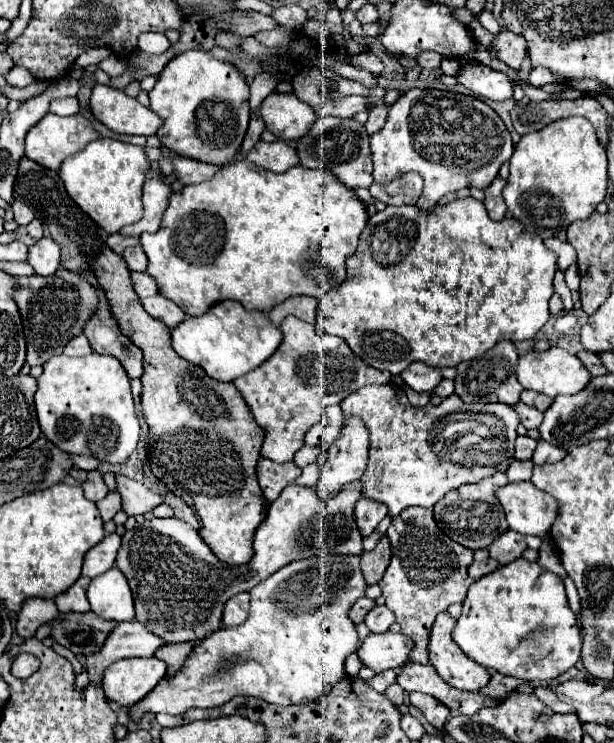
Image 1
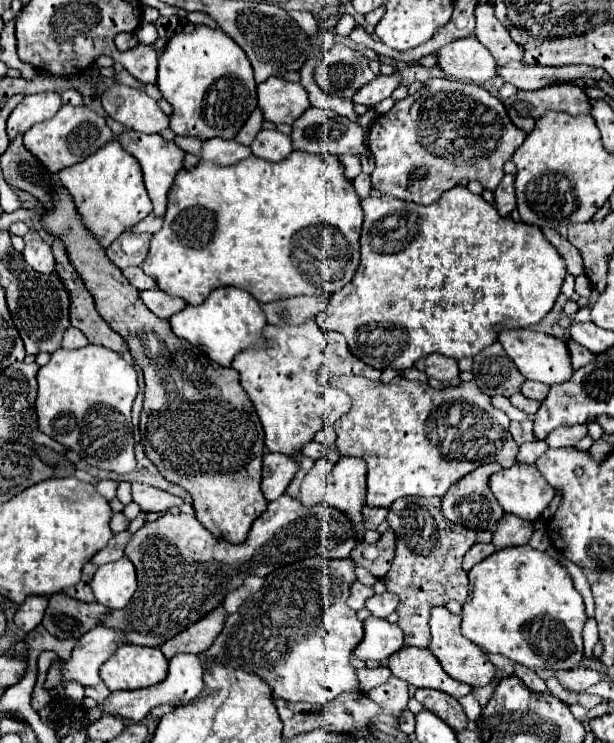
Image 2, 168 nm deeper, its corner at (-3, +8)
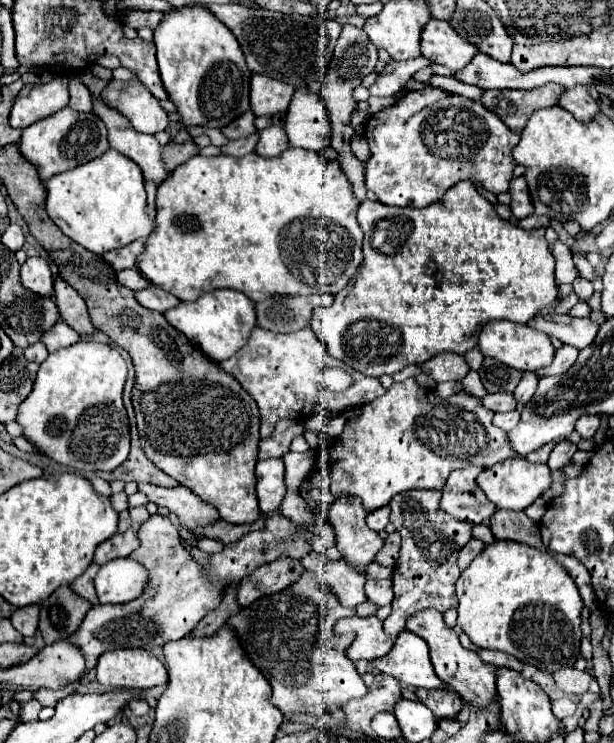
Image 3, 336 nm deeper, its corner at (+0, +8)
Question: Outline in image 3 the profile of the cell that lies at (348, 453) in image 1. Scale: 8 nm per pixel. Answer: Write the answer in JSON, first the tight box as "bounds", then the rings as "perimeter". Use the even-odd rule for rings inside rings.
{"bounds":[331,497,385,573],"perimeter":[[[339,497],[331,505],[331,525],[337,549],[347,565],[359,573],[365,573],[385,543],[379,533],[367,527],[365,517],[367,511],[359,497]]]}

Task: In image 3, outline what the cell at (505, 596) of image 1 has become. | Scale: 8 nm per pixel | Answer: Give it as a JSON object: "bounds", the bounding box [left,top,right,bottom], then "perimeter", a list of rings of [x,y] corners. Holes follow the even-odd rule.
{"bounds":[457,541,583,673],"perimeter":[[[493,541],[457,581],[459,627],[481,649],[497,649],[521,663],[555,673],[575,665],[581,641],[583,599],[571,575],[547,551]]]}

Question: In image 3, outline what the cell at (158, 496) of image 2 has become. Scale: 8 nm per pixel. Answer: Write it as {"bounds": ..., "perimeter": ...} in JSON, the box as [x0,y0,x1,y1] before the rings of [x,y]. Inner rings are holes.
{"bounds":[139,483,219,529],"perimeter":[[[139,483],[139,491],[143,491],[155,505],[175,513],[185,529],[213,525],[219,519],[215,505],[203,501],[199,495],[195,495],[191,489],[183,485],[165,489],[151,483]]]}

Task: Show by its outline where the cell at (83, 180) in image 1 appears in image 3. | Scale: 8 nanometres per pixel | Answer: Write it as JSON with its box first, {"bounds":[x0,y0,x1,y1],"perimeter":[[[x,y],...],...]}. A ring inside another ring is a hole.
{"bounds":[45,149,153,255],"perimeter":[[[115,149],[105,151],[101,157],[85,165],[47,179],[45,189],[47,215],[69,239],[97,255],[119,249],[137,239],[147,239],[153,231],[153,221],[145,211],[147,193],[143,187],[143,175],[139,167],[135,167],[135,161]]]}

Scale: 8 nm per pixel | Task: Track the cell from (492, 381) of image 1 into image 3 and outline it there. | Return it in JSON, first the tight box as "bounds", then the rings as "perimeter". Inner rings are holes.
{"bounds":[479,359,523,393],"perimeter":[[[483,359],[483,365],[479,369],[481,381],[485,385],[485,389],[489,393],[497,393],[497,391],[515,391],[517,383],[521,381],[523,373],[517,369],[511,369],[495,359]]]}

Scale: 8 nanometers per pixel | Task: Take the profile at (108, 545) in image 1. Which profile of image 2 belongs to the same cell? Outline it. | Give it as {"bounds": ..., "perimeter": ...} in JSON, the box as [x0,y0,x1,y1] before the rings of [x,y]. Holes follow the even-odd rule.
{"bounds":[92,531,132,567],"perimeter":[[[128,531],[116,533],[116,535],[108,541],[108,545],[106,545],[104,549],[100,549],[100,551],[92,557],[92,563],[100,567],[100,565],[104,565],[104,563],[118,561],[120,557],[124,557],[124,547],[126,547],[130,535],[132,535],[132,533],[128,533]]]}

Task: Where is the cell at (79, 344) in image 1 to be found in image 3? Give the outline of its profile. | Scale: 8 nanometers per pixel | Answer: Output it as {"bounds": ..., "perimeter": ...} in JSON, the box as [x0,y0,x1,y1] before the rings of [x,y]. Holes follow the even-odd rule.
{"bounds":[41,321,79,353],"perimeter":[[[59,321],[55,327],[51,327],[51,331],[47,331],[47,335],[43,335],[41,343],[47,347],[49,353],[61,349],[61,347],[69,347],[73,343],[79,341],[79,333],[75,333],[71,327],[67,327],[67,323]]]}

